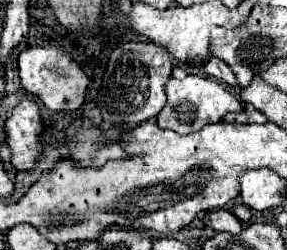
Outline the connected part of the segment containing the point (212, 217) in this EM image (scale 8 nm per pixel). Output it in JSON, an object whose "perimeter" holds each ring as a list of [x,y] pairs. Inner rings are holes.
{"perimeter":[[[208,210],[204,216],[204,222],[212,226],[216,232],[230,232],[230,234],[240,234],[242,224],[240,220],[230,212],[230,210]]]}

